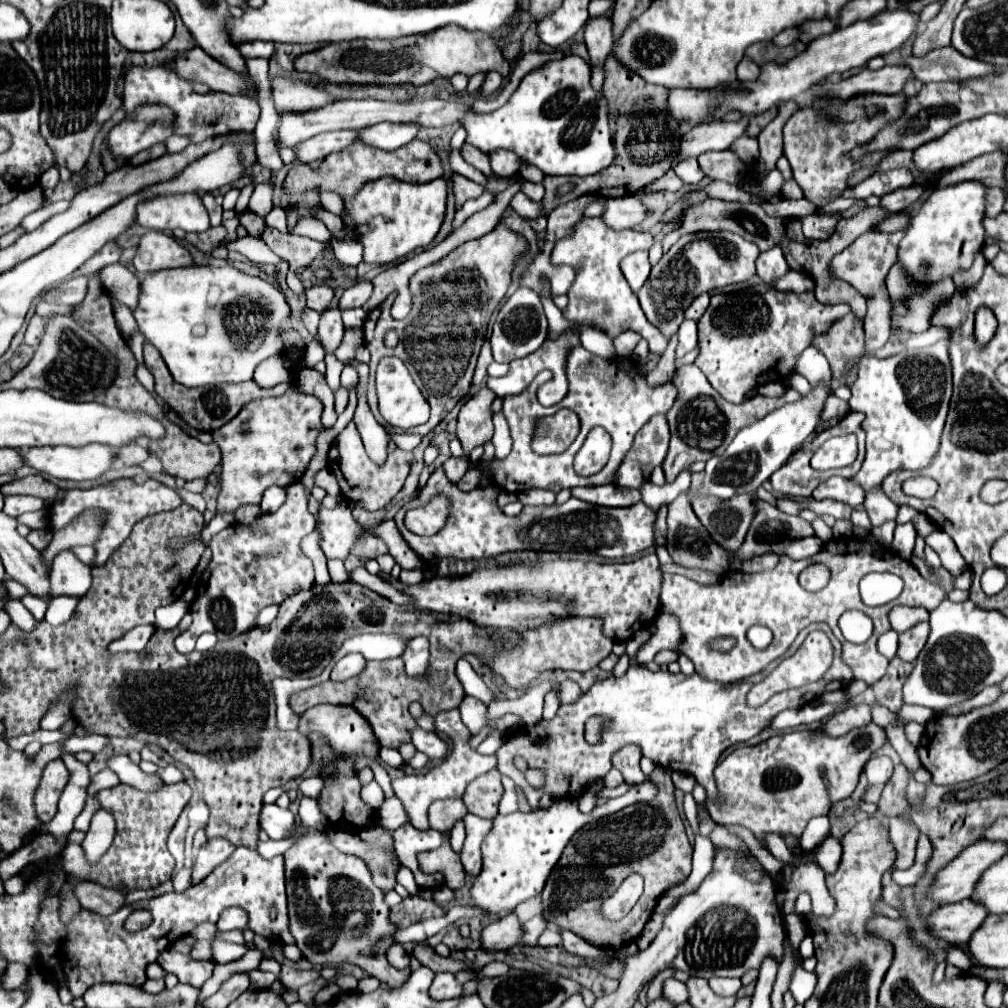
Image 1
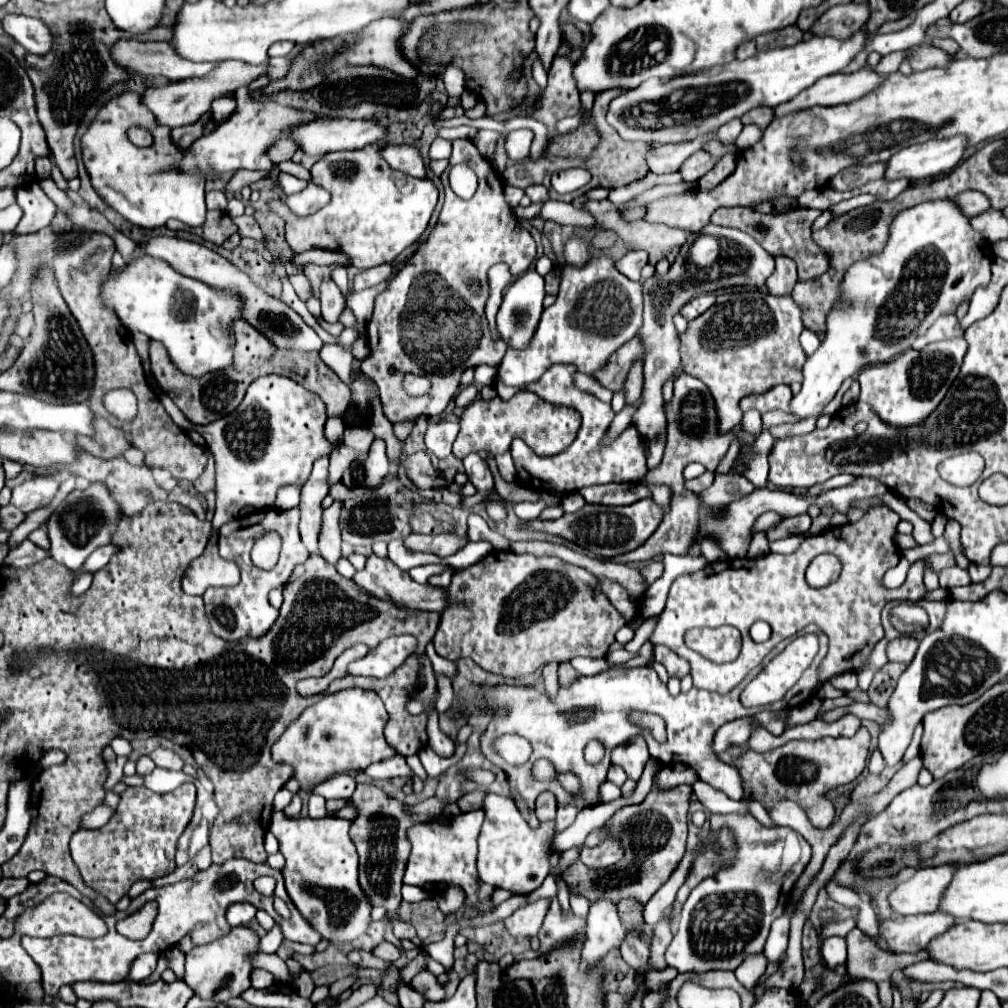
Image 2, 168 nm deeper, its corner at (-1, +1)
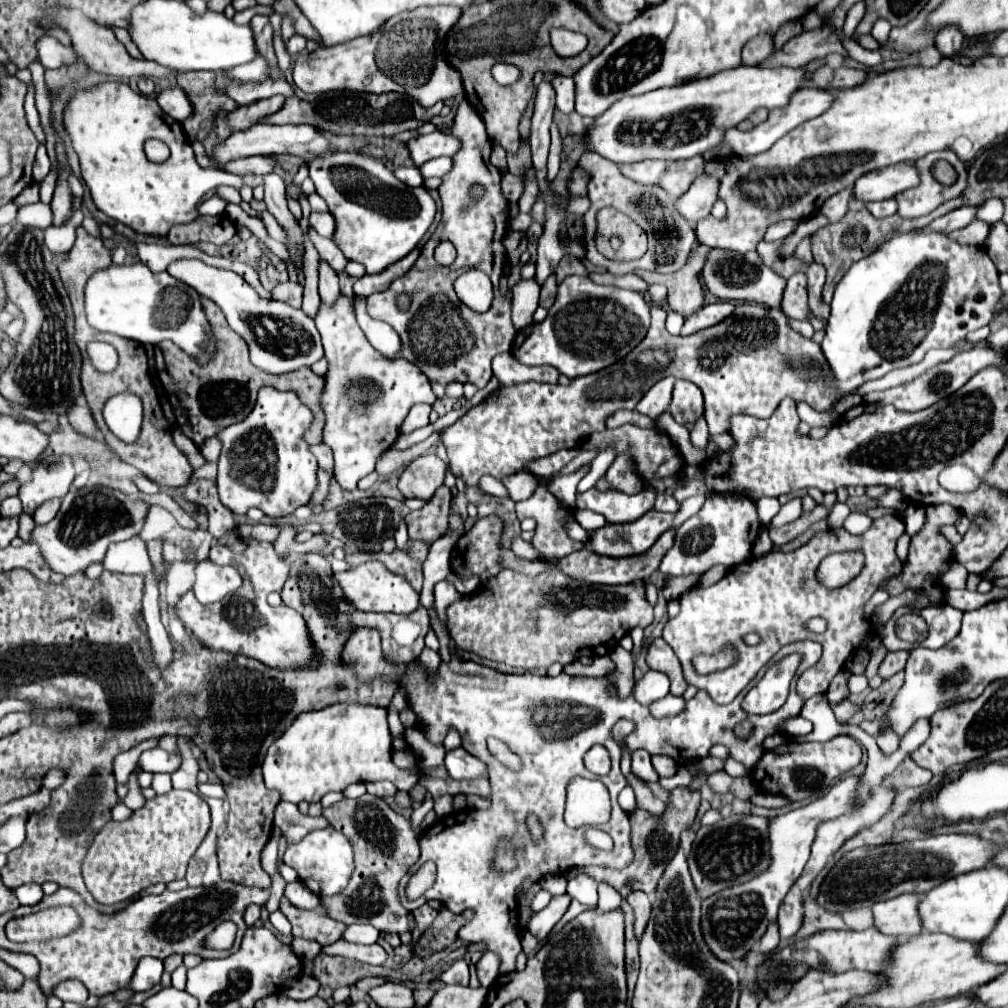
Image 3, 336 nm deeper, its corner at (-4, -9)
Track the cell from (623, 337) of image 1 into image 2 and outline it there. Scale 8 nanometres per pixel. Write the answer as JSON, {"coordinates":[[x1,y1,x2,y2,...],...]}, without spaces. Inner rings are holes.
{"coordinates":[[709,224,689,244,687,256,685,256,685,246,681,248,665,280,653,276,643,282,645,310,643,310,643,326,639,330,639,336,645,342,643,394,641,394,641,404,633,414,633,424,643,438,655,438,665,430,663,384,673,376,673,372,679,366,679,338,673,326,673,316,695,294,713,292,717,288,727,288,727,286,749,286,749,284,763,286,765,280,773,274,773,268,775,268,775,258,769,252,765,252,749,234]]}

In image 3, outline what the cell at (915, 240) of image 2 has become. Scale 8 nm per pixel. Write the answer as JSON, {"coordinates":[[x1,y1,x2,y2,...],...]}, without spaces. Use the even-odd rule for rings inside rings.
{"coordinates":[[912,230,892,236,876,252,856,262,836,286,826,336,822,340,822,352,832,374,832,382,824,394,852,394,868,380,882,378,896,368,918,364,932,348,950,348,968,332,988,326,1000,298,998,270,984,248,958,244,944,232]]}

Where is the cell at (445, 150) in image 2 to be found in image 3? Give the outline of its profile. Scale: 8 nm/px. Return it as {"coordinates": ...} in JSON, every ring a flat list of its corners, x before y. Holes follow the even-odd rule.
{"coordinates":[[448,156,430,160,430,162,424,162,424,166,420,166,420,172,422,172,424,178,430,178,430,176,446,176,450,170,452,170,452,160]]}

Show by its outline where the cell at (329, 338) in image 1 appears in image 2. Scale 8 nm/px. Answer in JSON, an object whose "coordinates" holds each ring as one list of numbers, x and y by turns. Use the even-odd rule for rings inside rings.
{"coordinates":[[323,280,321,290,319,290,319,300,321,300,321,314,327,322,337,322,339,314,345,308,345,298,337,284,333,280]]}

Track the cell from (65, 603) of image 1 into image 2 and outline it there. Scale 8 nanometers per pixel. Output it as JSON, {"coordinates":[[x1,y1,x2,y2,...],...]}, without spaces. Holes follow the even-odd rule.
{"coordinates":[[83,572,83,574,73,582,73,586,71,586,71,594,73,594,73,596,83,594,83,592,91,586,91,580,93,580,93,574,91,574,91,572]]}

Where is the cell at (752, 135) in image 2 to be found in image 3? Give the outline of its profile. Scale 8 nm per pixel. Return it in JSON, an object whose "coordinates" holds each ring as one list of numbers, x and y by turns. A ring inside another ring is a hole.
{"coordinates":[[804,86,804,90,800,90,800,94,796,94,796,98,792,98,792,102,788,104,788,108,784,108,784,110,770,110,770,116,768,116,766,122,762,122,762,126,756,126,750,132,740,132,738,128,728,130,728,134,724,136,724,144,732,146,732,150,736,154,740,154,740,156,760,154,760,152,768,150,776,140,780,140,786,132,794,130,796,126,800,126,806,120,812,120,812,118,824,114,834,102,836,102,836,92,818,90,814,86]]}

